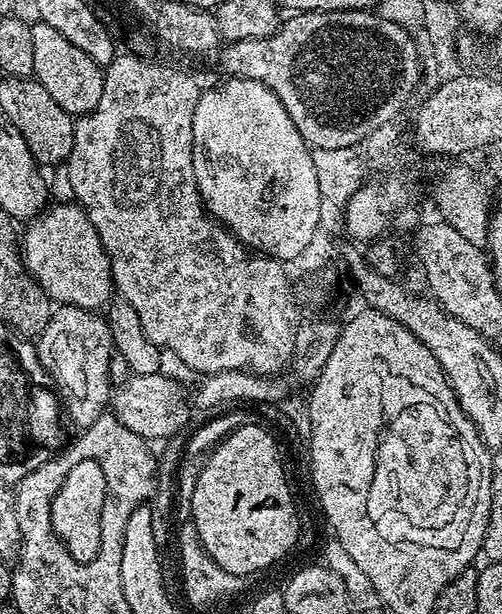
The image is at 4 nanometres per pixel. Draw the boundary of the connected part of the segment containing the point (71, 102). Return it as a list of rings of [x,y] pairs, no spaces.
[[[41,21],[30,23],[32,29],[32,50],[34,66],[33,78],[38,80],[49,95],[55,99],[56,105],[72,116],[86,115],[100,101],[100,93],[104,93],[104,67],[103,64],[92,61],[84,49],[76,49],[68,37],[60,37],[52,25]]]

